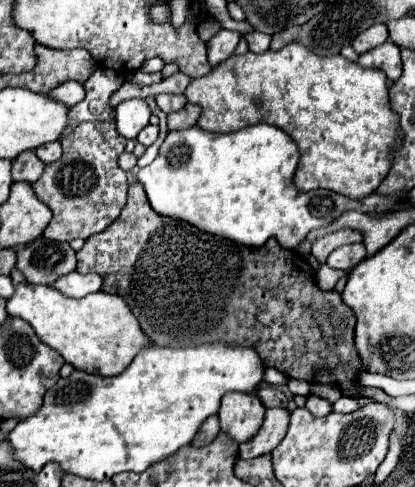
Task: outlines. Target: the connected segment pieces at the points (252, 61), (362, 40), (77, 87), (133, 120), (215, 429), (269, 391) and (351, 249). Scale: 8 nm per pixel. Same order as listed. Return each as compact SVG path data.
M291 42L281 50L267 50L263 54L233 54L217 64L207 76L191 80L183 96L187 102L201 106L201 118L197 122L201 130L235 132L249 124L267 122L289 134L301 152L293 178L299 192L327 188L349 198L363 198L377 190L391 168L389 148L397 140L399 118L389 108L387 76L385 72L373 68L365 70L357 62L349 62L343 56L317 56L299 42Z
M373 24L371 28L367 28L365 32L361 32L355 40L353 40L353 48L357 54L365 54L367 50L387 42L389 34L387 34L387 26L385 24Z
M65 82L59 88L53 88L47 96L51 100L55 100L55 102L73 106L73 104L77 104L77 102L81 102L85 98L85 90L83 90L83 86L79 82Z
M139 98L125 100L115 108L117 132L127 140L137 138L137 134L149 124L149 116L151 116L151 110L143 100Z
M209 416L209 418L203 422L203 426L201 426L201 430L199 430L199 436L195 436L193 444L195 444L195 446L205 446L205 444L209 444L217 434L219 434L219 418L217 418L217 416Z
M259 388L257 396L259 396L259 400L263 402L265 408L275 408L275 406L281 406L281 404L283 404L283 408L287 406L287 398L281 396L275 388Z
M359 242L359 244L347 244L347 246L341 246L337 250L333 250L327 258L327 266L329 268L341 268L341 270L351 270L355 268L361 260L365 258L365 246Z

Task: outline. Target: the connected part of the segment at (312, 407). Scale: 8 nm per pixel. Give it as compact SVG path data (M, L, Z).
M307 396L307 404L305 408L313 414L313 416L327 416L331 412L331 402L317 398L317 396Z

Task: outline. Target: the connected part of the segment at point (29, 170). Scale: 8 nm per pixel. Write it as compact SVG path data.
M27 150L27 152L21 152L15 160L13 160L13 180L19 182L35 182L41 172L43 172L45 164L35 156L33 150Z

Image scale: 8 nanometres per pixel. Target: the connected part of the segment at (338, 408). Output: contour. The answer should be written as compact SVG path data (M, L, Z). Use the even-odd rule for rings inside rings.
M341 396L335 404L333 404L333 412L355 412L359 408L357 400L355 398L347 398L347 396Z

